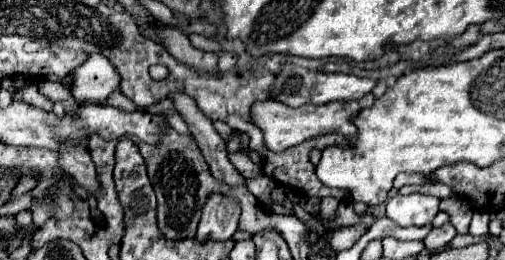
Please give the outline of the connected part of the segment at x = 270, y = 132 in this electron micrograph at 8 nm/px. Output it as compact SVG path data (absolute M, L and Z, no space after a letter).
M369 93L362 98L362 106L360 106L360 102L332 102L332 104L322 104L322 106L306 104L300 108L282 106L280 102L274 102L274 100L264 100L264 102L254 102L250 108L250 114L252 114L252 122L264 134L266 148L272 152L284 152L284 150L288 150L308 138L320 136L320 134L340 133L343 136L354 136L357 128L351 118L355 111L350 108L367 108L373 104L374 100L374 95Z

